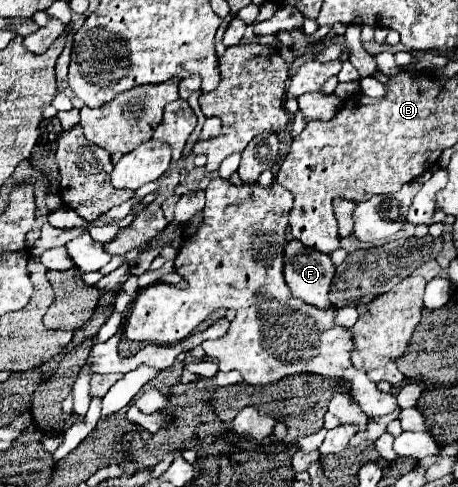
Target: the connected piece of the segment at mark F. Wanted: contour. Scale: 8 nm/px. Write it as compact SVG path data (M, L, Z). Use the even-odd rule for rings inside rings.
M295 239L285 245L283 277L297 299L303 299L315 307L331 307L327 293L333 275L335 269L329 255L311 251Z

